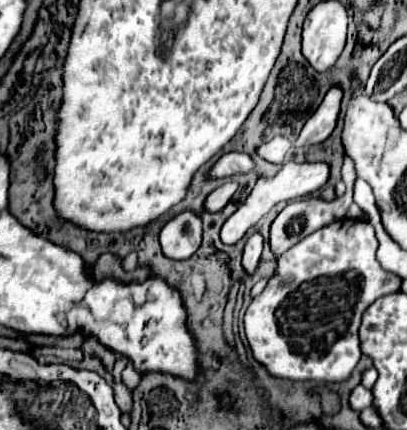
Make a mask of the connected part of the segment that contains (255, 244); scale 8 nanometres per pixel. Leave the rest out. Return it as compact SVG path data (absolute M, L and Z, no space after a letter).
M252 234L244 246L244 256L242 256L242 268L246 274L254 274L260 260L260 252L262 252L262 236Z

